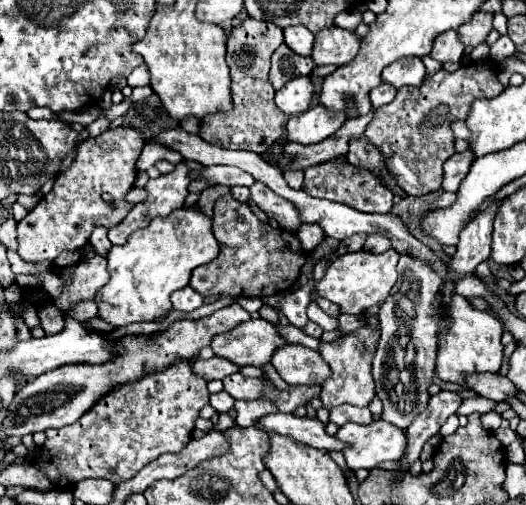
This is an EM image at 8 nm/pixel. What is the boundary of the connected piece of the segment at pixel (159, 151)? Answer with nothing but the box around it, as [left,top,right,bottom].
[138,140,182,170]

